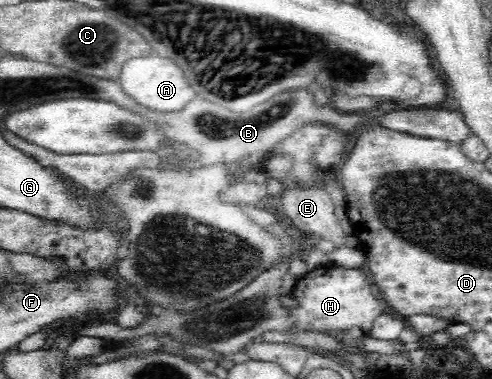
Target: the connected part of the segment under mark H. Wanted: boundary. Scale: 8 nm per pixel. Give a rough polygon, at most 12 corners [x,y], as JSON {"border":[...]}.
{"border":[[329,261],[296,283],[307,330],[354,347],[384,305],[362,268]]}

